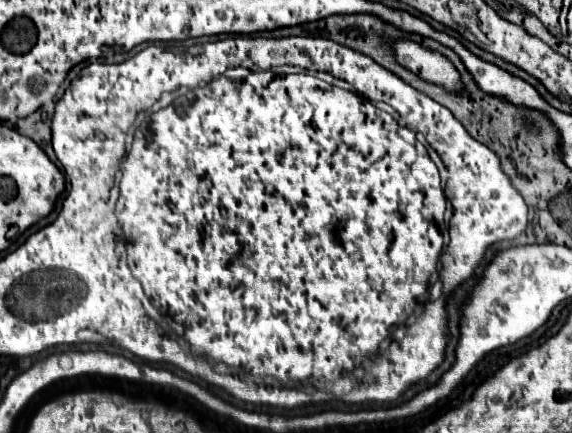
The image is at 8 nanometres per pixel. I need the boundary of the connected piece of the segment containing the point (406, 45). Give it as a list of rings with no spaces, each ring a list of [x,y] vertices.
[[[411,40],[393,42],[391,50],[395,52],[397,62],[401,66],[407,66],[409,70],[413,70],[417,76],[421,76],[433,84],[445,86],[447,90],[455,90],[457,94],[461,92],[459,72],[439,52],[433,52],[417,42],[411,42]]]

